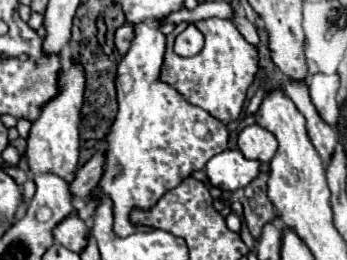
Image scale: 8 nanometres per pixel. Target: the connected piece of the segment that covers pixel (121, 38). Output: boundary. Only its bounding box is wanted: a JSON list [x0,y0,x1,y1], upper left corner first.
[114,22,132,56]

